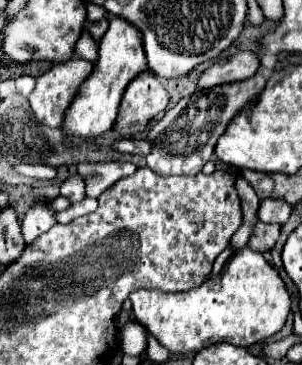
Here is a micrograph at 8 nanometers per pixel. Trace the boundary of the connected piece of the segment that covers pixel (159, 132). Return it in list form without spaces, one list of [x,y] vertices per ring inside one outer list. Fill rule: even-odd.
[[[257,72],[253,78],[243,82],[221,84],[209,90],[197,90],[181,98],[165,116],[149,130],[147,140],[151,142],[151,154],[147,166],[163,176],[169,174],[197,174],[211,160],[215,144],[231,120],[245,108],[249,108],[265,88],[265,76]]]

